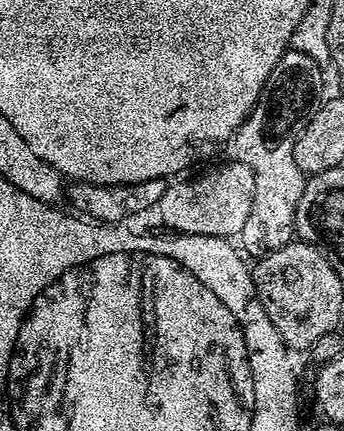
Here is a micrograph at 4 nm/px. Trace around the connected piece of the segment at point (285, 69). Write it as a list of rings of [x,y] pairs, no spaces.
[[[289,47],[275,63],[253,110],[231,138],[236,160],[246,164],[255,177],[254,203],[239,236],[240,248],[250,258],[263,258],[294,240],[295,211],[307,174],[299,171],[293,152],[295,139],[299,139],[303,127],[307,127],[311,115],[323,103],[321,69],[317,65],[318,58]]]

